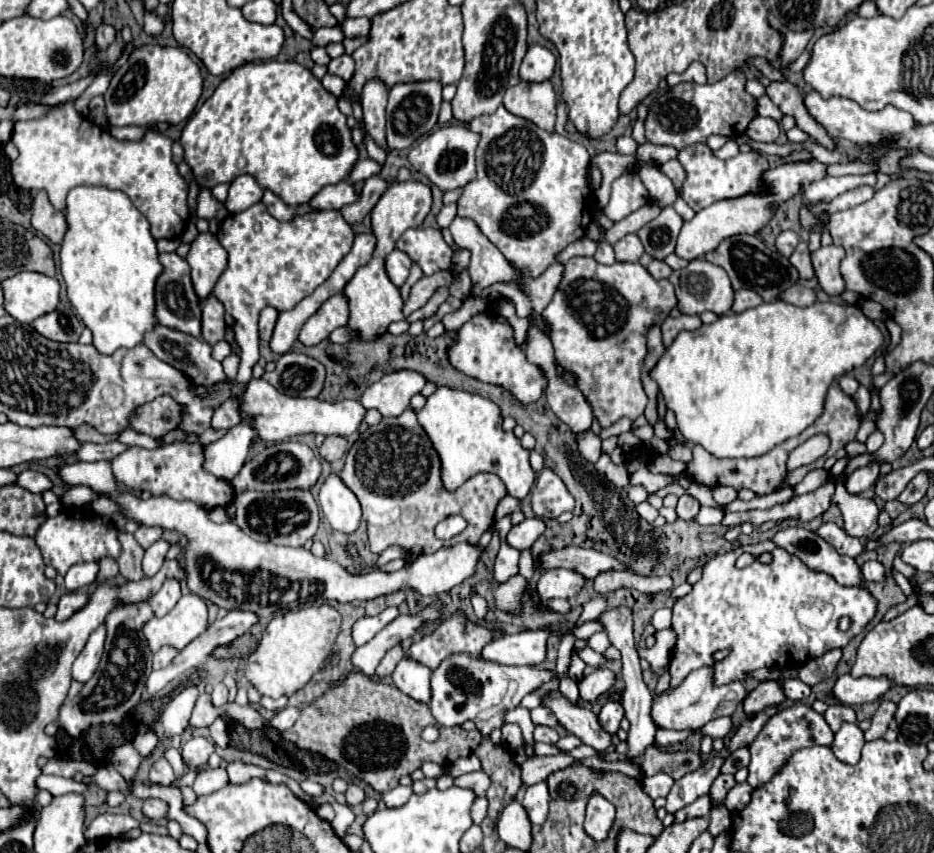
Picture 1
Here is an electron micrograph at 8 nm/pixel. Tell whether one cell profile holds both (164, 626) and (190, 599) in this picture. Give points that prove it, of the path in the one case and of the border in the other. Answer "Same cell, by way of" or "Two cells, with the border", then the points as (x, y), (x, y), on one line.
Same cell, by way of (182, 622)

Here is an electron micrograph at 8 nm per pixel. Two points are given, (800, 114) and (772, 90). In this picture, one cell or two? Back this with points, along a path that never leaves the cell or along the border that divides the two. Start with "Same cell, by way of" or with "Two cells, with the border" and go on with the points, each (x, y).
Same cell, by way of (790, 93)

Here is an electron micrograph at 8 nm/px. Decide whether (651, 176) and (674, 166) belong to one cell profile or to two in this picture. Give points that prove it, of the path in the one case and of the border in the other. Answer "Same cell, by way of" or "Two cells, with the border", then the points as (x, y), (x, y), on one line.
Two cells, with the border (660, 166), (660, 170), (675, 185), (678, 196)

